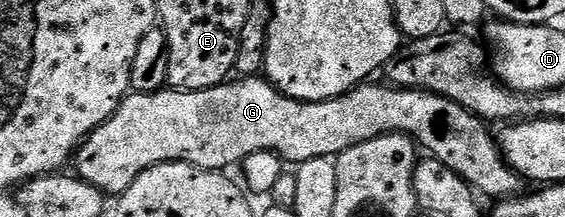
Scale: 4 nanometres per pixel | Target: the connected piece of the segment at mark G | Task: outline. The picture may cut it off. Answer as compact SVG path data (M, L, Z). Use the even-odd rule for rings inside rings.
M238 77L233 81L224 82L218 87L200 89L199 91L163 89L161 91L153 91L152 93L130 93L123 99L121 105L116 109L116 113L112 113L112 117L108 121L104 121L104 125L100 125L82 142L82 146L76 152L76 164L78 163L76 174L85 183L90 183L94 187L100 188L107 196L117 197L124 194L130 188L132 181L136 181L136 177L140 177L140 173L144 173L149 167L155 167L161 163L187 163L205 171L222 173L227 170L225 167L237 168L248 157L252 157L252 153L271 151L272 153L276 153L287 164L297 165L304 161L312 161L312 157L337 157L343 155L352 145L360 145L372 137L401 133L413 137L416 140L417 146L423 152L429 153L433 158L444 161L444 165L448 165L448 169L456 169L456 173L460 173L460 177L464 177L465 180L469 181L471 187L483 196L486 194L490 197L496 197L495 199L507 199L517 196L523 190L523 188L521 189L524 186L522 177L517 172L511 170L510 164L501 156L499 142L495 139L495 136L493 139L487 129L489 126L485 123L485 120L472 114L470 110L464 109L456 101L445 99L442 95L433 95L430 91L413 91L407 87L395 87L393 85L381 87L380 84L374 82L378 81L370 81L365 85L359 85L353 91L335 99L329 99L323 103L302 103L298 99L290 99L286 95L281 95L274 88L273 83L262 77Z

